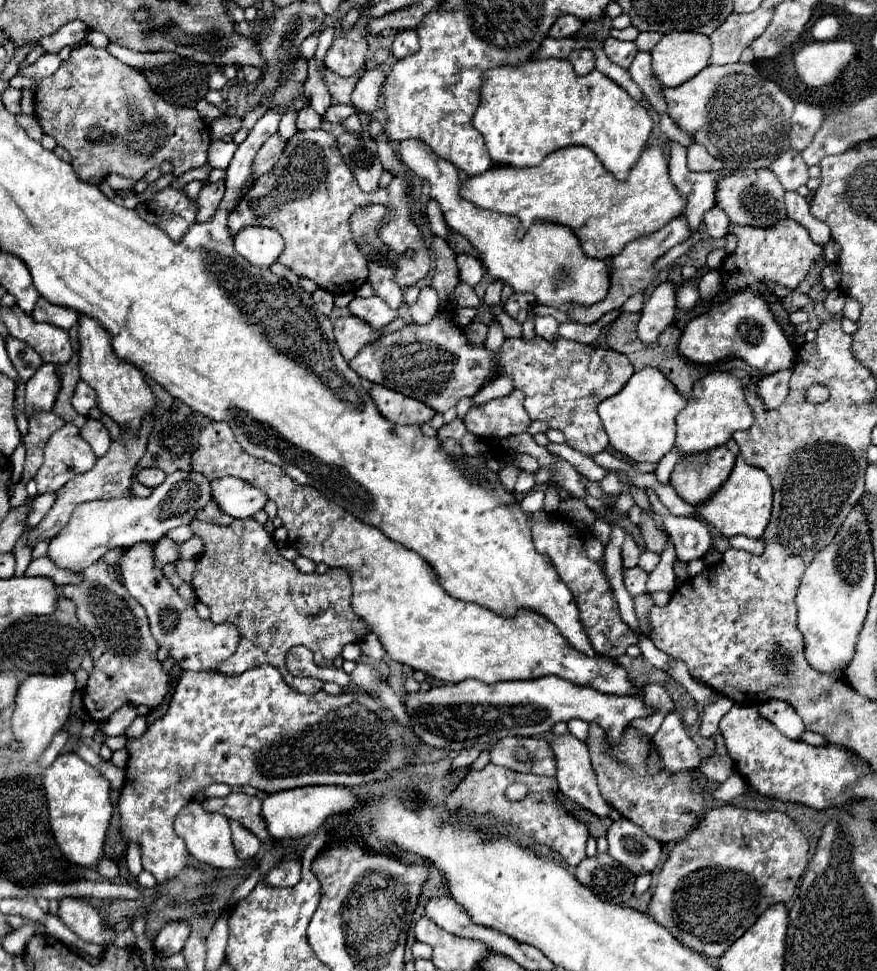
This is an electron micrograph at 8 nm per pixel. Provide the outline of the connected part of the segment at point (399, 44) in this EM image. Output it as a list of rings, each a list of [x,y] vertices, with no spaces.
[[[399,31],[391,45],[393,57],[397,57],[397,59],[403,59],[403,57],[415,53],[415,49],[419,49],[419,35],[415,31]]]

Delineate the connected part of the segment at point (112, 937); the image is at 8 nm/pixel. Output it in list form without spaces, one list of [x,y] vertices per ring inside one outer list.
[[[71,897],[61,899],[59,919],[79,939],[83,939],[87,943],[97,943],[101,947],[107,947],[107,945],[133,947],[133,943],[135,943],[135,935],[129,929],[123,933],[117,933],[113,929],[105,929],[97,909],[85,901],[81,901],[81,899],[71,899]]]

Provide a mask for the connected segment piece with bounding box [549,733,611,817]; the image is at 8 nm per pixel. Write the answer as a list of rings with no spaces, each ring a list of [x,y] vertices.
[[[563,733],[563,735],[555,735],[551,741],[551,751],[555,755],[557,761],[557,783],[559,783],[559,791],[569,797],[571,801],[579,803],[581,807],[589,809],[591,813],[595,813],[597,817],[607,817],[611,807],[607,805],[607,801],[601,797],[599,789],[597,789],[597,779],[591,767],[591,759],[589,759],[589,751],[585,747],[583,741],[579,741],[577,737],[573,737],[571,733]]]

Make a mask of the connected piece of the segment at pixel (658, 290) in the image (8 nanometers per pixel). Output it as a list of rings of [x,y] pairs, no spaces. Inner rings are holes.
[[[661,281],[643,305],[641,319],[637,325],[637,335],[643,343],[657,341],[659,333],[671,325],[675,317],[675,285],[671,281]]]

